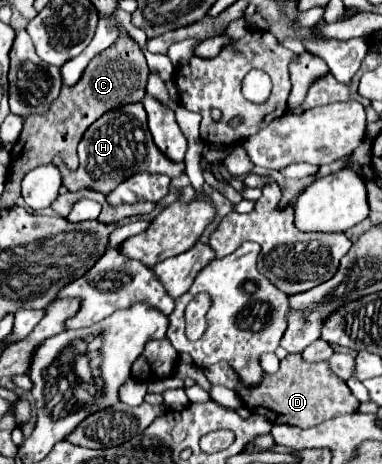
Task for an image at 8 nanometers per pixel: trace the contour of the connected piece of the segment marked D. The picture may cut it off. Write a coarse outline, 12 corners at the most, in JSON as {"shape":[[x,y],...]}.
{"shape":[[288,354],[244,388],[226,362],[206,368],[270,424],[310,428],[360,406],[328,362]]}

